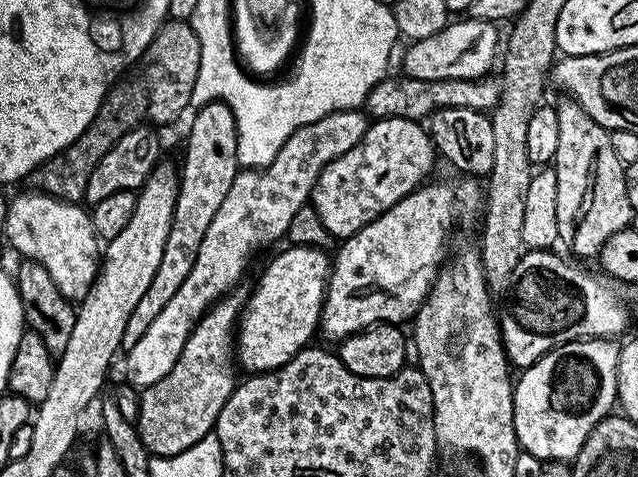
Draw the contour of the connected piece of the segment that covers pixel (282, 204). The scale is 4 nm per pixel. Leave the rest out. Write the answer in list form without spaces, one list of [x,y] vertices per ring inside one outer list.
[[[361,110],[332,112],[295,130],[295,134],[283,142],[279,154],[275,154],[267,167],[238,171],[235,182],[231,182],[231,190],[227,190],[227,198],[223,198],[223,206],[219,206],[215,218],[211,218],[211,226],[207,226],[207,234],[203,234],[203,243],[199,245],[199,254],[195,258],[195,266],[191,266],[191,274],[187,274],[183,286],[175,290],[175,298],[163,306],[155,322],[147,326],[147,334],[143,334],[143,338],[139,338],[139,342],[124,353],[124,383],[144,390],[169,373],[171,366],[179,362],[179,354],[183,354],[183,346],[191,330],[205,311],[222,296],[236,289],[233,287],[240,282],[249,259],[260,248],[285,236],[292,216],[310,203],[321,171],[359,143],[370,123],[370,117]]]

